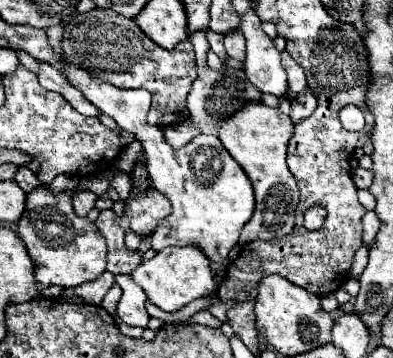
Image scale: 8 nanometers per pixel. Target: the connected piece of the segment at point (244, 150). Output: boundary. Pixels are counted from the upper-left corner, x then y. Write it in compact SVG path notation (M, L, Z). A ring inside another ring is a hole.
M249 104L241 112L235 112L219 130L219 140L233 160L245 170L255 190L255 212L251 220L243 226L239 244L249 244L253 240L273 240L287 236L295 228L295 210L299 204L299 188L293 174L287 168L285 156L287 146L293 136L293 122L277 108L265 104Z

